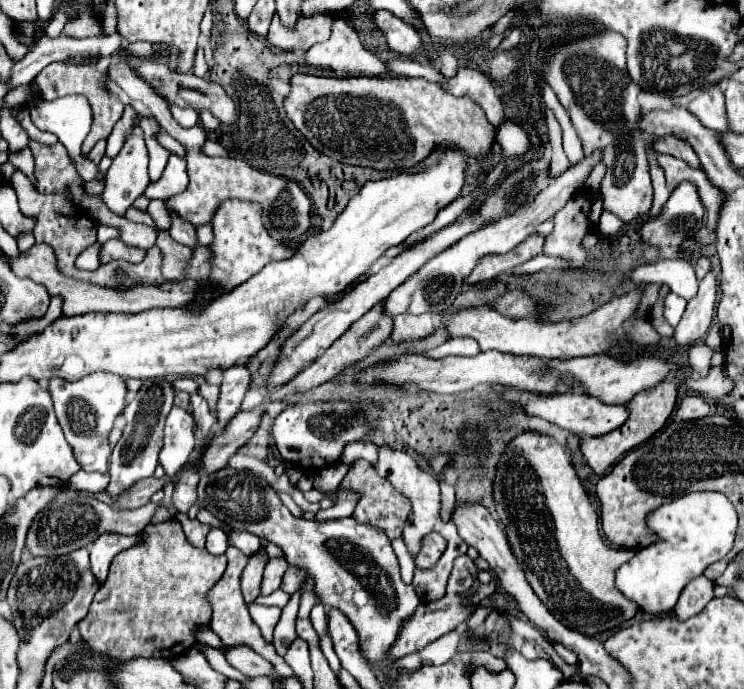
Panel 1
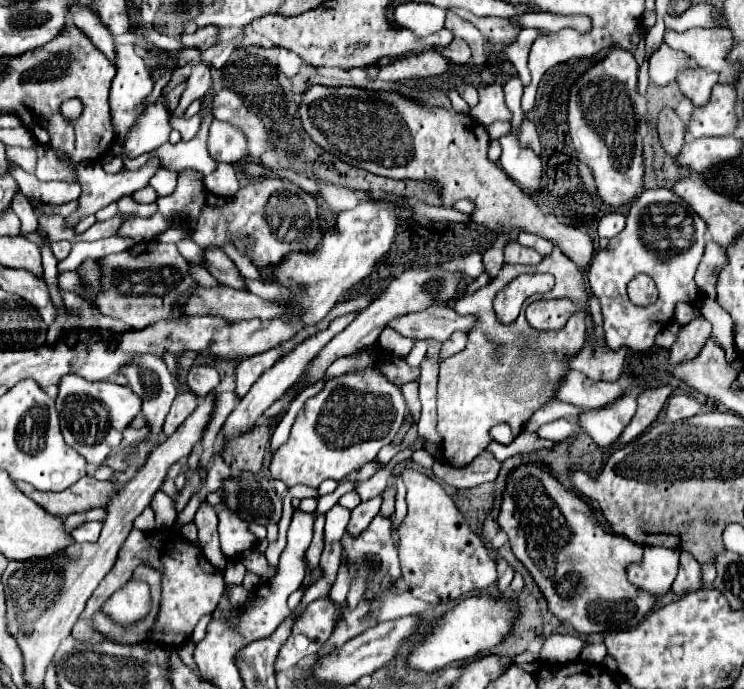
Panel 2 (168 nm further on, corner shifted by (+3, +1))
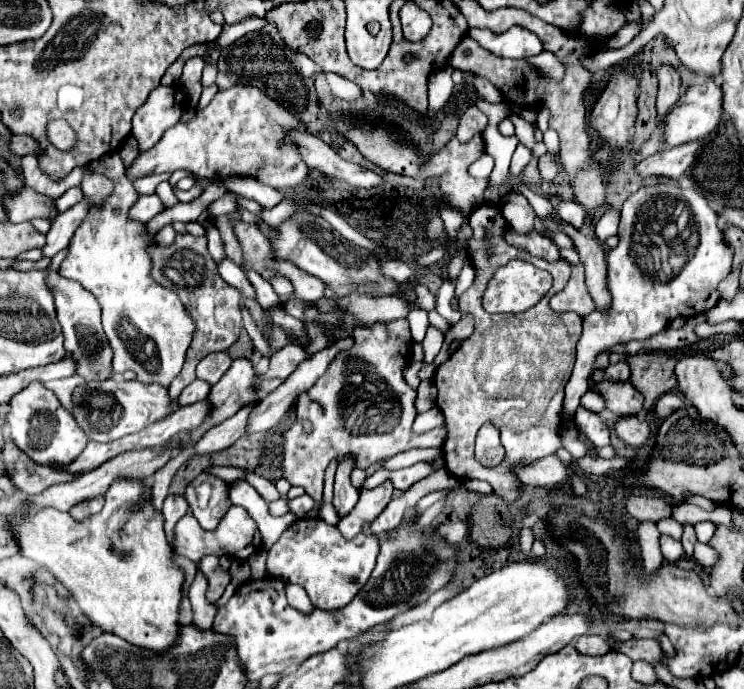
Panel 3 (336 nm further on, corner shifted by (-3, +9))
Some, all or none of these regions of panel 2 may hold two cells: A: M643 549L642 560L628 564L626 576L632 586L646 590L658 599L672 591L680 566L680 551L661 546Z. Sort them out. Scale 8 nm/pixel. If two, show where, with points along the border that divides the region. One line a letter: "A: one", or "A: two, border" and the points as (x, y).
A: one

